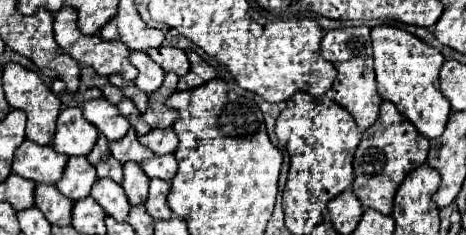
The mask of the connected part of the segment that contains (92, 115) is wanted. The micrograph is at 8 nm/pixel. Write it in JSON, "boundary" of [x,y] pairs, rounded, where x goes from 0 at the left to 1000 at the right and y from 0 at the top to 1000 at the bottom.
{"boundary":[[[221,413],[178,438],[174,464],[178,464],[178,498],[191,523],[200,523],[234,600],[264,583],[273,566],[273,549],[281,540],[277,515],[255,481],[255,464]]]}

